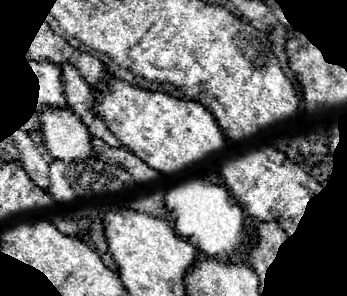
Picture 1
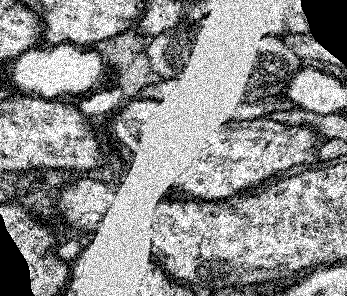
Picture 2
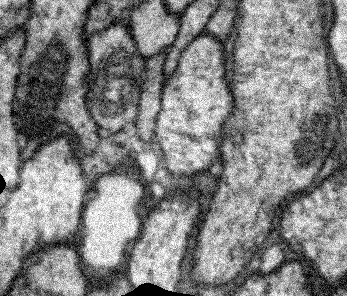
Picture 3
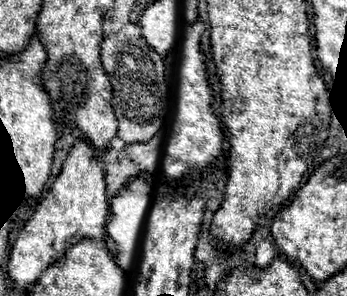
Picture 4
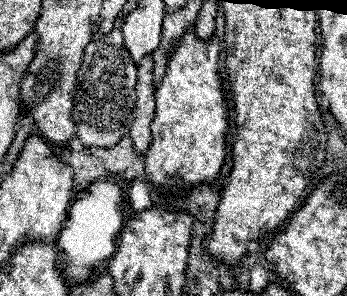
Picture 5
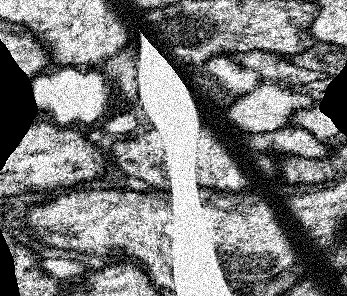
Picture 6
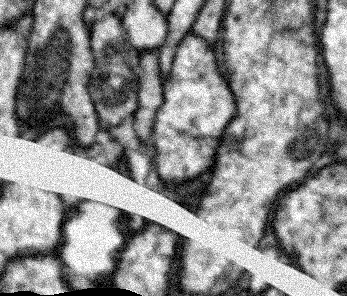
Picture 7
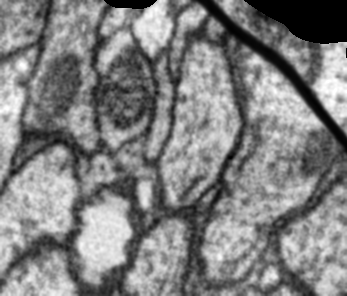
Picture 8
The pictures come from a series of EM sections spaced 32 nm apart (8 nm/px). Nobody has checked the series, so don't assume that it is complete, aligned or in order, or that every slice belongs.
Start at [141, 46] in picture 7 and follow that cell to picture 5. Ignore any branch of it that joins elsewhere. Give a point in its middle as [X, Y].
[141, 30]

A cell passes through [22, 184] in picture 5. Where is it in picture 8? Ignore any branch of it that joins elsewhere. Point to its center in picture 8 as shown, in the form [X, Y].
[40, 198]

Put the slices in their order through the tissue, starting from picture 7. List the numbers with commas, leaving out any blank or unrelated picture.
7, 3, 6, 8, 1, 2, 4, 5

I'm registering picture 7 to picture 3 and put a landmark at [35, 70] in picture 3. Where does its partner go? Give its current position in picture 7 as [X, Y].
[44, 50]

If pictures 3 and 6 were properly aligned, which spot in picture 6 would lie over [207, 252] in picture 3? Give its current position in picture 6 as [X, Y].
[50, 208]

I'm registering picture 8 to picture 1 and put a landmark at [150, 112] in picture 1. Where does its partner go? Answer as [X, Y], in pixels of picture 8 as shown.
[216, 81]

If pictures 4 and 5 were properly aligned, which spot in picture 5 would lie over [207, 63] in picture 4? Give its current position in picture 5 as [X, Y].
[221, 88]

